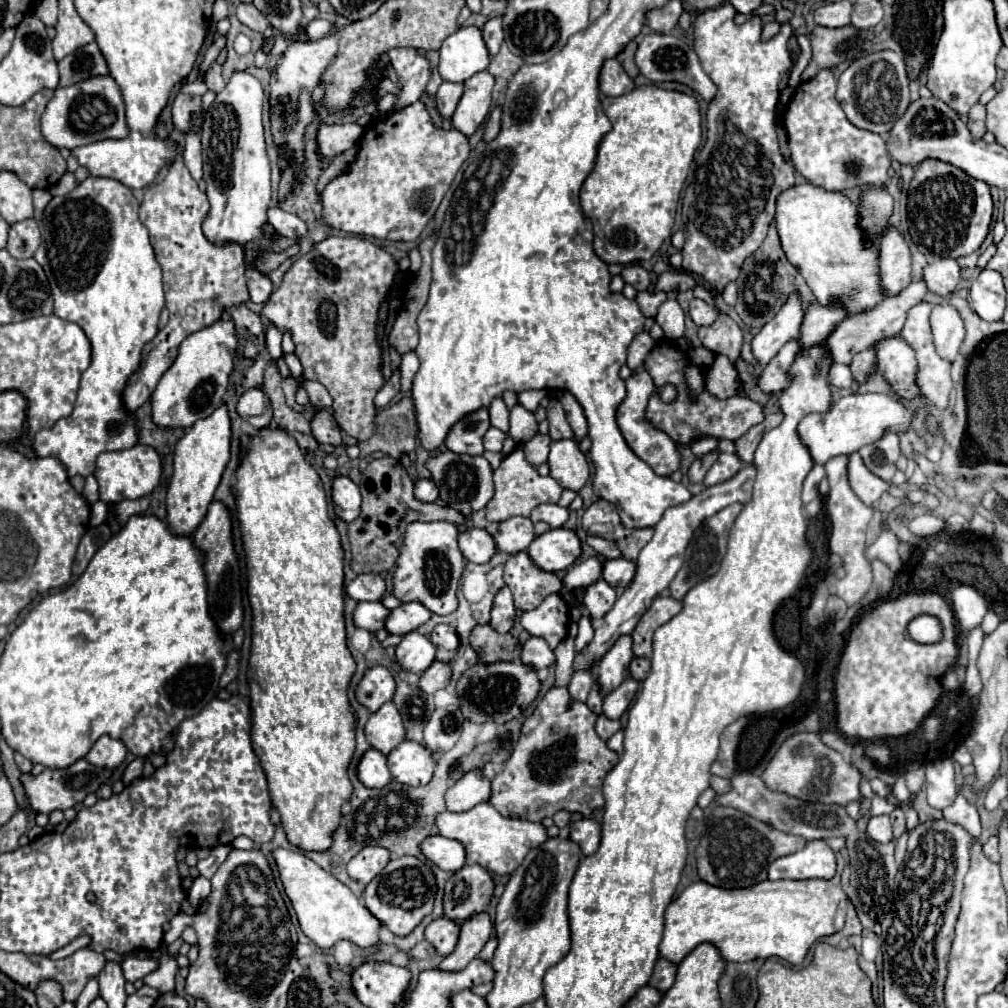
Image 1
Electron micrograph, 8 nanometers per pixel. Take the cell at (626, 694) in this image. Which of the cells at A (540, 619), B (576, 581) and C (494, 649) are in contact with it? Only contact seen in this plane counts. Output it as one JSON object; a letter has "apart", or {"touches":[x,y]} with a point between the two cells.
{"A":"apart","B":"apart","C":"apart"}

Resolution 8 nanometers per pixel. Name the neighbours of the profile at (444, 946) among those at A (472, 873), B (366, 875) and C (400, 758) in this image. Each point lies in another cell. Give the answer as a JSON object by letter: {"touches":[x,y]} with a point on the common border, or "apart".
{"A":{"touches":[451,919]},"B":"apart","C":"apart"}

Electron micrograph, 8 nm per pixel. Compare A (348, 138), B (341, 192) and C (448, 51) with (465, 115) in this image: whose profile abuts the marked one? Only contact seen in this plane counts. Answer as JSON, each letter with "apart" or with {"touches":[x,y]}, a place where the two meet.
{"A":"apart","B":{"touches":[460,131]},"C":{"touches":[474,74]}}

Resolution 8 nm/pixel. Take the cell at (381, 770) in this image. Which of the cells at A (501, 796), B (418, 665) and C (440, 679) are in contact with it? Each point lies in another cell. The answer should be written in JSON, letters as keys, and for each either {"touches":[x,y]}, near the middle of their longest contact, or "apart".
{"A":"apart","B":"apart","C":"apart"}

